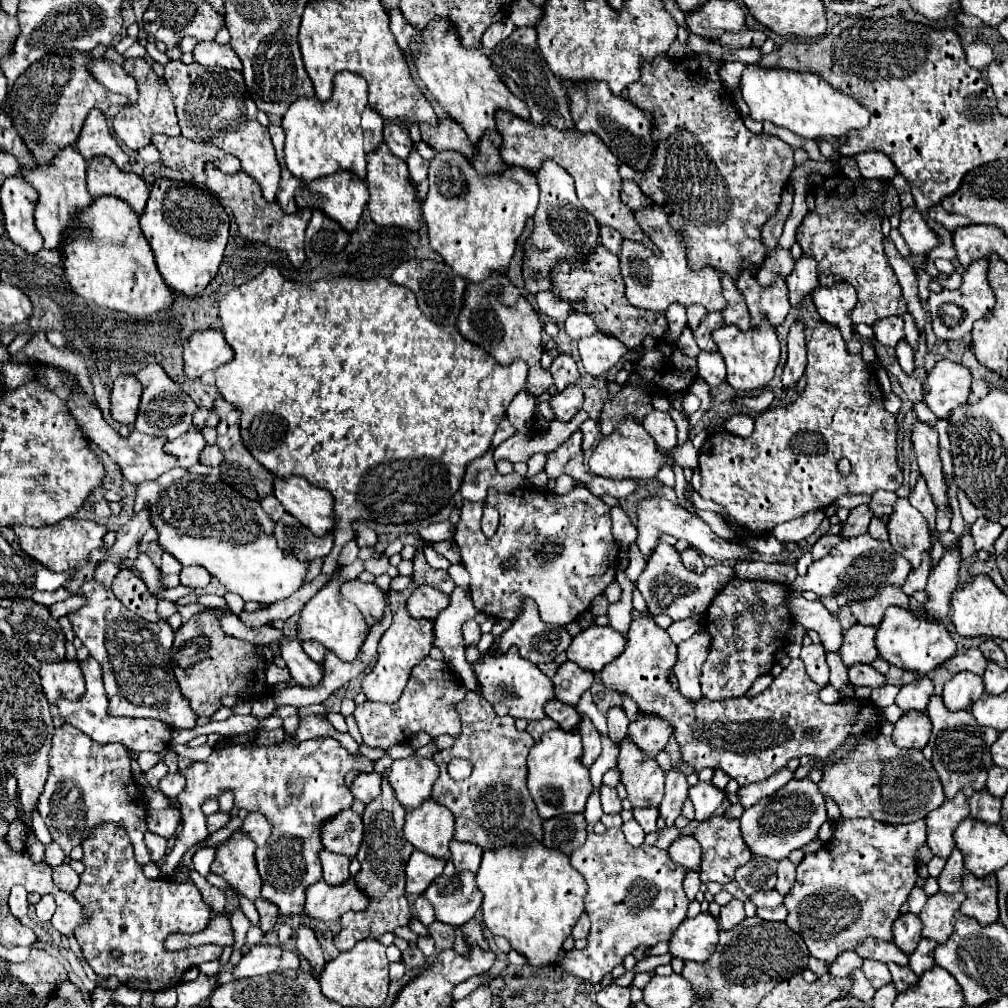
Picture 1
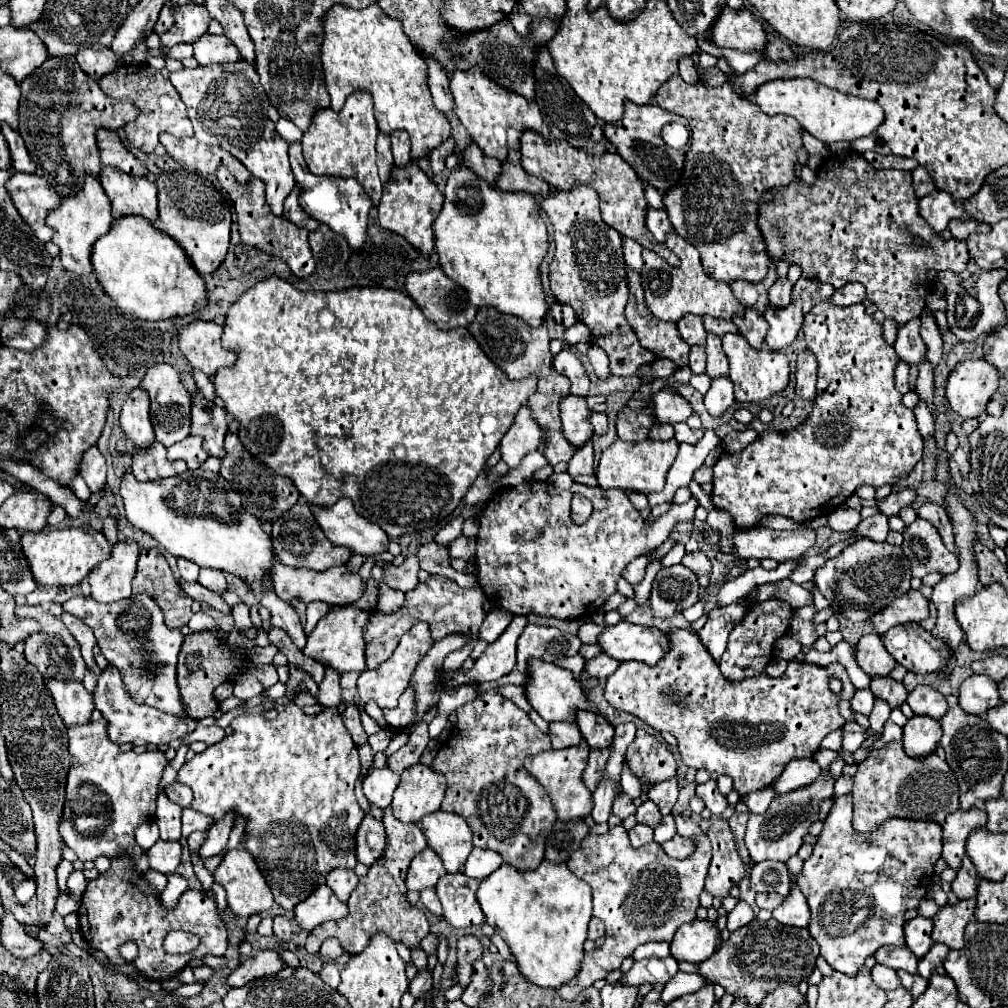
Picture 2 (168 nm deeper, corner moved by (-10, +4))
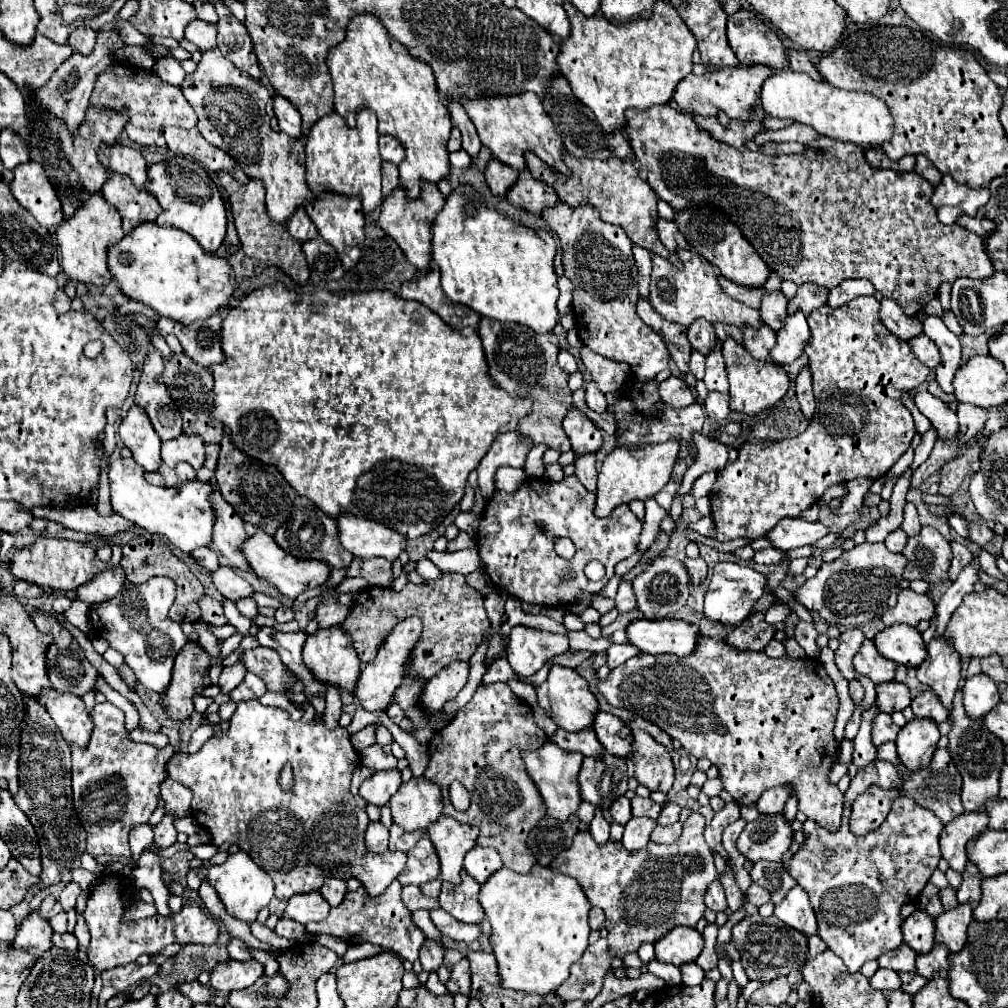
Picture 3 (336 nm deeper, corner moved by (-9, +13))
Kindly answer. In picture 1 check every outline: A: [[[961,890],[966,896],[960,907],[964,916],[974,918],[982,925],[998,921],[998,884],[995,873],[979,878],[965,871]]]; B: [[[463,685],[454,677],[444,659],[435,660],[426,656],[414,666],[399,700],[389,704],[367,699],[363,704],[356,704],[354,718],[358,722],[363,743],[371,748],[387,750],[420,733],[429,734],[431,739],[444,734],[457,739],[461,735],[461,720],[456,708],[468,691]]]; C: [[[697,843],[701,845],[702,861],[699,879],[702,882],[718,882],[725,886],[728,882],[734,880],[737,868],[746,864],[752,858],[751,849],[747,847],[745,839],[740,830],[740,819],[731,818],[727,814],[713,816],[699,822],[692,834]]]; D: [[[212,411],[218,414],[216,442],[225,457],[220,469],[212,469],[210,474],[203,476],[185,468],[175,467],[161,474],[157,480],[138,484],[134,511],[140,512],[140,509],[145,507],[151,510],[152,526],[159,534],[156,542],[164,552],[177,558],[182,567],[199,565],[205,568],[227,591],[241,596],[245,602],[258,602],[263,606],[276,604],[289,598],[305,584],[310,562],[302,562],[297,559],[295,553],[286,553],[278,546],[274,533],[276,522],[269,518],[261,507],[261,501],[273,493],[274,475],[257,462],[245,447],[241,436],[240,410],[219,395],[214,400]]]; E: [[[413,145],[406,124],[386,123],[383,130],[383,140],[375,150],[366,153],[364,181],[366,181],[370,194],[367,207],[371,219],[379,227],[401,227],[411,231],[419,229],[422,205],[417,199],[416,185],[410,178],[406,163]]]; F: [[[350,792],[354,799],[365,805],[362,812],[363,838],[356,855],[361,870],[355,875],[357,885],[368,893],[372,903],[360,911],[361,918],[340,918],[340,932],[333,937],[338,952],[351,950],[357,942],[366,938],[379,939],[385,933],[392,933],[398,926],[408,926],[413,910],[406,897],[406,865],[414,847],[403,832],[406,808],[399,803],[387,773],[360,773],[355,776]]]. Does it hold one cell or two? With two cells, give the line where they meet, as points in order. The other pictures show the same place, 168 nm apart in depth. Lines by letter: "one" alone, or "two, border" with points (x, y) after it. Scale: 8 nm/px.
A: one
B: one
C: one
D: two, border (219, 470), (219, 477), (242, 495), (260, 501)
E: two, border (382, 140), (398, 158), (405, 161)
F: two, border (382, 774), (380, 792), (366, 805)

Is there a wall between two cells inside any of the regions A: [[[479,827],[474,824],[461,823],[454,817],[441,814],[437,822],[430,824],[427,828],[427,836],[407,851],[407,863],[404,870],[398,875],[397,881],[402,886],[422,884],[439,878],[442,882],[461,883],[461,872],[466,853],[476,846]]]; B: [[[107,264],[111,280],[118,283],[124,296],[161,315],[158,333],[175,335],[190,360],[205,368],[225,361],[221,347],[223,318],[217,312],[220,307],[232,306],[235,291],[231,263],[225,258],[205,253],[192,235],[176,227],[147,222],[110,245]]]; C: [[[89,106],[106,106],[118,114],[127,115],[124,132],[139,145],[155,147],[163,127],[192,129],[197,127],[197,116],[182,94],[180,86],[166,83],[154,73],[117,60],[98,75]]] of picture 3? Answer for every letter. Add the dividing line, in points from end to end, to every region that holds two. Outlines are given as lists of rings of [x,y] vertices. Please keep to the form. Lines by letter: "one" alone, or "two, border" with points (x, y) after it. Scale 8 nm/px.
A: two, border (427, 836), (433, 844), (438, 857), (439, 877)
B: two, border (216, 314), (214, 313), (189, 323), (161, 316)
C: one

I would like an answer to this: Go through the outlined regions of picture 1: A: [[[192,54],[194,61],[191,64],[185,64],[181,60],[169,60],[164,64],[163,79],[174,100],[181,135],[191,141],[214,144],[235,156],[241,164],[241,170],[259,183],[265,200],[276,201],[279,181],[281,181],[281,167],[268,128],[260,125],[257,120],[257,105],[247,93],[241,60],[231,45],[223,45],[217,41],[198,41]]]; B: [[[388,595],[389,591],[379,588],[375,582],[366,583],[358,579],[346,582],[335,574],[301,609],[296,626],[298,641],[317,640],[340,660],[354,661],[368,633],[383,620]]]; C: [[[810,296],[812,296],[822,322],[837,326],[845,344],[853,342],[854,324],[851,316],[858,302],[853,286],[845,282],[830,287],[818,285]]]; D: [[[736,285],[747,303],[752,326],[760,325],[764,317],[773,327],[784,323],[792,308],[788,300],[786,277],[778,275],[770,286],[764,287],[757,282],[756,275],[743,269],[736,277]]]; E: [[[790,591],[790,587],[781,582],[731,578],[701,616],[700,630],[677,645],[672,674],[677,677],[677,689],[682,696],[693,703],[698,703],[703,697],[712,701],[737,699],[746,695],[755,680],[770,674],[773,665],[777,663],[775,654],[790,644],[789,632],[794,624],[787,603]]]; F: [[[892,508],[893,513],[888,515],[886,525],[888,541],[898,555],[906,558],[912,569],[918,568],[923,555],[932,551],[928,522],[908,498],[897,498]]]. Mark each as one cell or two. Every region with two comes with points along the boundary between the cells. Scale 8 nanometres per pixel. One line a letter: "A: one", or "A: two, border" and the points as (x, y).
A: two, border (193, 61), (206, 66), (219, 65), (241, 72)
B: two, border (345, 581), (340, 587), (340, 592), (355, 606), (367, 633)
C: one
D: one
E: two, border (700, 629), (709, 636), (708, 652), (702, 662), (699, 675), (699, 688), (703, 696)
F: one

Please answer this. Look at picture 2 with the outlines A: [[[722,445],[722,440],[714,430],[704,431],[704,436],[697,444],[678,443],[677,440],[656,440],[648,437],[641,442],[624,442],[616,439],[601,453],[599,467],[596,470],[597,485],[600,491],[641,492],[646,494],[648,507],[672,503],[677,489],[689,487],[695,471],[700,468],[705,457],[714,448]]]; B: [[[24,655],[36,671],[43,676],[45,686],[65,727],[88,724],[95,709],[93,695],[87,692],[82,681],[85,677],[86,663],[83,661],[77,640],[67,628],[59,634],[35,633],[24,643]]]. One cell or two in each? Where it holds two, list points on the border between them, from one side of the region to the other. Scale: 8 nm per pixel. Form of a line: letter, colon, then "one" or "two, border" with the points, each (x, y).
A: two, border (680, 443), (676, 457), (666, 472), (663, 487), (659, 491), (650, 491), (646, 494)
B: two, border (46, 679), (72, 679), (75, 682), (81, 683)

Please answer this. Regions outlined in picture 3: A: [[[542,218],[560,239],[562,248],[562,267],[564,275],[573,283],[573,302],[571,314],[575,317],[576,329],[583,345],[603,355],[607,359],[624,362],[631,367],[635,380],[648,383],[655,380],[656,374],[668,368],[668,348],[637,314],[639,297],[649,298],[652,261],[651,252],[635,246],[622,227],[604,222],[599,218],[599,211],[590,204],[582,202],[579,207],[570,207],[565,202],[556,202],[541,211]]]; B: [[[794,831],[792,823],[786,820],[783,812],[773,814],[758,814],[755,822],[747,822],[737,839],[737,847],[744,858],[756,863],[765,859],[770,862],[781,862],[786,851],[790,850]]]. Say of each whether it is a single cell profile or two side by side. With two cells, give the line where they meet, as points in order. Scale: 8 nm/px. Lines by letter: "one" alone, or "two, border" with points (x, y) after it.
A: two, border (634, 245), (631, 248), (631, 253), (637, 270), (636, 277), (640, 296)
B: one

